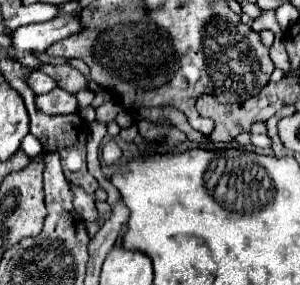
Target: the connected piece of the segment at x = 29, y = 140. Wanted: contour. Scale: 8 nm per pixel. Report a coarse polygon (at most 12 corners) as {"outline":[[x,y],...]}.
{"outline":[[28,134],[20,146],[26,156],[34,158],[42,152],[42,144]]}

